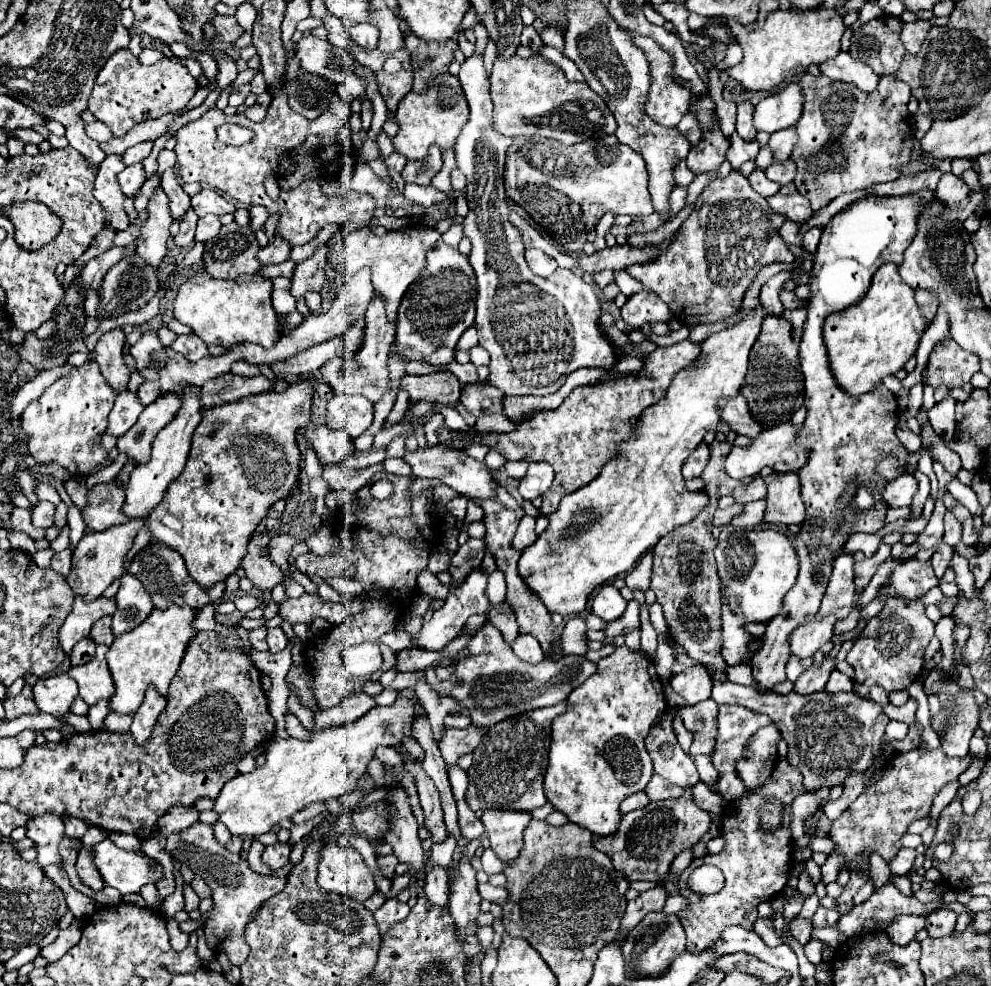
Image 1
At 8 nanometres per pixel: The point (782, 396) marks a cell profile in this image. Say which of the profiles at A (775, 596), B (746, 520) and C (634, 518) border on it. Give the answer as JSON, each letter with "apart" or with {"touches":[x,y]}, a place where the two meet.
{"A":"apart","B":"apart","C":{"touches":[749,352]}}

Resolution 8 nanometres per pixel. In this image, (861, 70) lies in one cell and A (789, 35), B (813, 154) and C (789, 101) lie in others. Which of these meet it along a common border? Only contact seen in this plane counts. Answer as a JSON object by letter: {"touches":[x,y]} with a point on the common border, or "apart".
{"A":{"touches":[829,59]},"B":{"touches":[851,83]},"C":"apart"}

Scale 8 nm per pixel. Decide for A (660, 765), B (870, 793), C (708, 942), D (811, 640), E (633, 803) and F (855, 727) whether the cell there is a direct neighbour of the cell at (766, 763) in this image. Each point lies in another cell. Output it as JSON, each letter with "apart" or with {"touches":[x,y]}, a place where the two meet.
{"A":"apart","B":"apart","C":{"touches":[766,779]},"D":"apart","E":"apart","F":{"touches":[777,729]}}

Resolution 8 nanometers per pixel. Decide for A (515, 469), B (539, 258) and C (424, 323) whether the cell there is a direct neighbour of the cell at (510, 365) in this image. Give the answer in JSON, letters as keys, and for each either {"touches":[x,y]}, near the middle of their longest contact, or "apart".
{"A":"apart","B":{"touches":[529,266]},"C":{"touches":[476,287]}}

